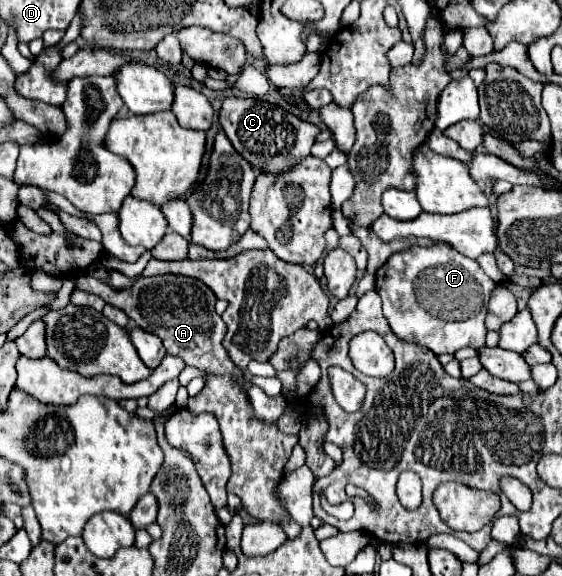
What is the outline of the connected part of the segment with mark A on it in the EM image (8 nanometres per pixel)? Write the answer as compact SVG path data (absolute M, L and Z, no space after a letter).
M79 275L75 285L77 289L95 293L103 297L105 303L125 311L135 325L157 335L163 341L167 353L179 355L187 365L195 365L209 373L205 389L197 397L189 399L187 409L193 413L209 411L219 419L223 445L233 467L231 479L227 483L227 493L237 495L243 501L243 507L259 521L289 519L289 515L281 509L281 505L275 499L275 487L277 487L275 483L281 481L283 465L289 459L293 447L299 443L299 437L281 435L275 423L265 425L257 421L251 403L247 399L247 391L241 389L241 383L233 383L233 379L241 379L243 375L231 363L231 359L227 357L221 345L227 327L223 319L215 313L215 301L217 301L215 293L211 293L211 289L205 283L189 277L163 277L163 281L167 283L161 285L159 277L141 277L131 289L115 291L91 275Z

